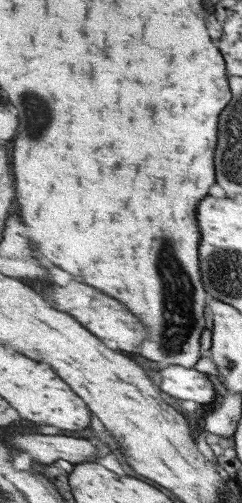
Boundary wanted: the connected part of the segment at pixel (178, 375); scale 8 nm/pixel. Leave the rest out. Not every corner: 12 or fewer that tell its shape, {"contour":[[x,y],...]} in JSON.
{"contour":[[163,368],[163,389],[177,399],[217,404],[208,373]]}

